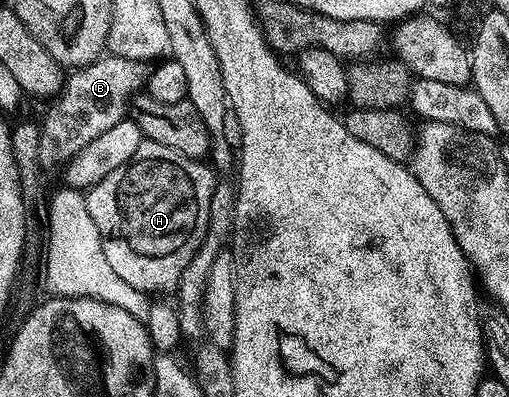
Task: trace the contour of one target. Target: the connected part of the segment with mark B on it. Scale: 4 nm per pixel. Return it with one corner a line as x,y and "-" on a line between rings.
102,54
98,60
82,68
72,69
53,104
39,120
39,162
42,169
57,168
72,156
81,156
83,146
95,142
103,130
111,130
115,122
126,119
130,103
146,87
147,68
142,61

